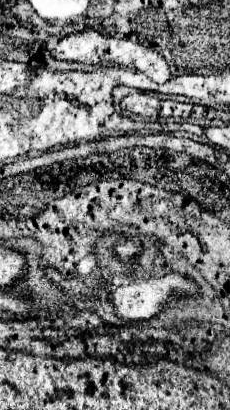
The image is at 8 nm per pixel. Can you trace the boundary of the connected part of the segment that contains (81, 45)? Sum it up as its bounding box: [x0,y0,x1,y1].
[55,28,171,84]

